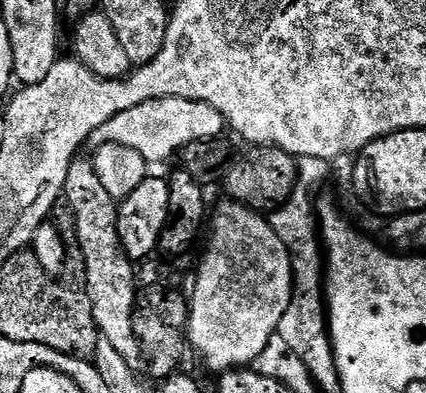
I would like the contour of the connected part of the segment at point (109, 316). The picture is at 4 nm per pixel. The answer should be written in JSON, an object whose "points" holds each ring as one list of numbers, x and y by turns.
{"points":[[76,159,70,164,64,201,70,204,70,209,74,212,74,229,78,232,78,245,82,248,82,261,86,264,84,292,90,299,92,315,100,337,107,340,116,353,134,367,142,361,140,343,132,327,136,265,122,249,122,240,118,235,118,205,114,197,108,195,108,191,101,185,93,160,82,160]]}

